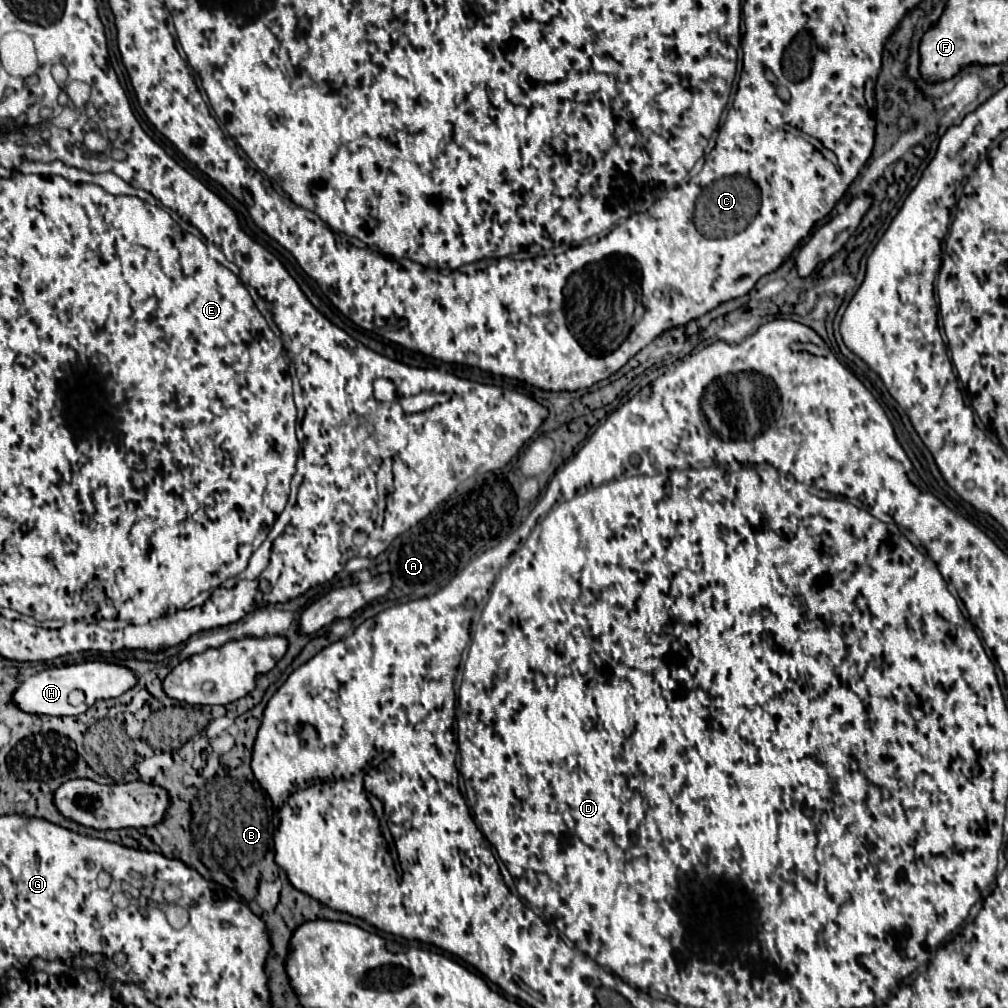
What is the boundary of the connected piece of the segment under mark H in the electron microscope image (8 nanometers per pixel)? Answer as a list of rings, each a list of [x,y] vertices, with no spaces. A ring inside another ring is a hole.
[[[84,662],[64,668],[48,668],[34,676],[28,676],[14,692],[12,702],[26,714],[46,714],[46,716],[76,716],[86,712],[100,698],[116,698],[130,690],[136,684],[136,674],[124,666],[106,664],[106,662]],[[74,692],[82,692],[82,698],[76,698]]]

